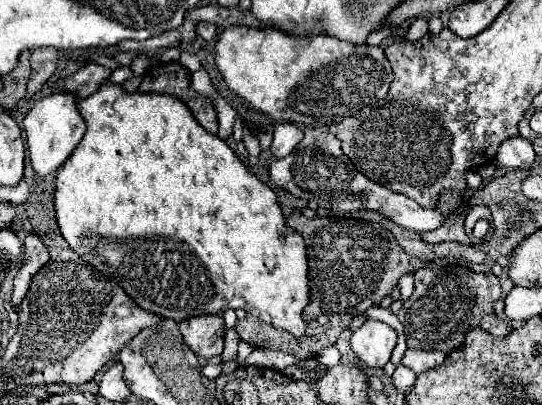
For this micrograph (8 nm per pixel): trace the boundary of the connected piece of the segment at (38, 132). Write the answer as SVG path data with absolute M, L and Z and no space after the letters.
M61 91L47 95L33 103L29 113L23 119L23 127L27 131L27 147L31 155L31 165L35 173L49 175L59 169L59 165L65 163L65 159L73 153L73 149L79 145L83 133L85 133L85 119L79 115L77 107L79 99L73 93Z

